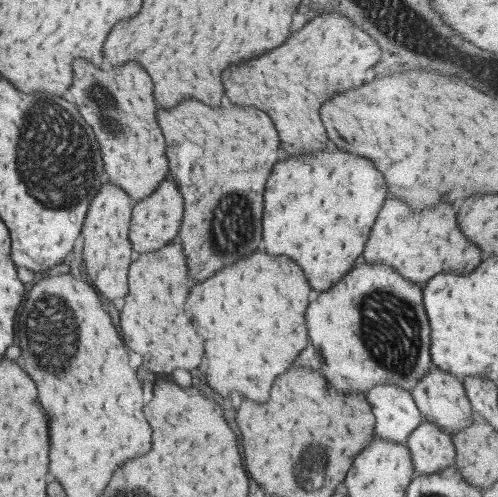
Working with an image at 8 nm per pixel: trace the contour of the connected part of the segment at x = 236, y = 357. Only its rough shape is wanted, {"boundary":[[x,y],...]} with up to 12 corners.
{"boundary":[[252,254],[196,284],[188,318],[220,396],[266,402],[308,344],[310,286]]}

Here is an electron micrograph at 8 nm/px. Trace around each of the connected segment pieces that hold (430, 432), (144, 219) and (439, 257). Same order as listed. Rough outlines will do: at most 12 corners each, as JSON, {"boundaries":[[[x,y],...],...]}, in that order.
{"boundaries":[[[425,419],[406,445],[417,475],[455,464],[452,434]],[[166,180],[133,205],[129,239],[135,255],[172,242],[182,196]],[[386,200],[364,260],[424,286],[468,274],[482,252],[450,204],[418,212]]]}

